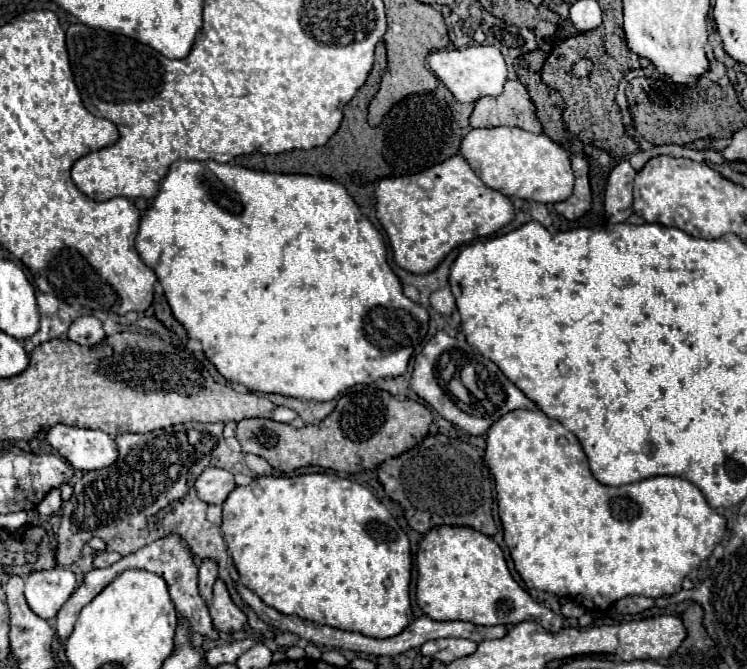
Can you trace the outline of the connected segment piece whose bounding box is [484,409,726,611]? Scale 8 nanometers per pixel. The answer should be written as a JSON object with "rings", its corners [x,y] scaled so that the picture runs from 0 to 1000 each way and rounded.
{"rings":[[[696,611],[669,623],[651,647],[648,683],[664,719],[675,809],[704,877],[766,895],[787,913],[811,910],[841,889],[878,895],[913,883],[918,859],[948,836],[972,800],[972,773],[953,764],[937,731],[913,713],[870,713],[830,728],[801,722],[771,650],[726,614]]]}

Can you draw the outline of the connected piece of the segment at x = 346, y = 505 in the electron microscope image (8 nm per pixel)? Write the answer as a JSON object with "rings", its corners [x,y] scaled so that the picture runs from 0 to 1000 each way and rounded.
{"rings":[[[418,707],[418,710],[399,710],[399,713],[343,713],[335,725],[316,728],[300,749],[297,797],[303,806],[305,824],[311,830],[311,839],[316,845],[316,854],[321,857],[321,868],[335,883],[340,883],[356,904],[367,907],[369,913],[380,919],[396,919],[418,931],[442,934],[458,943],[477,943],[477,946],[487,946],[490,952],[503,952],[503,955],[519,955],[519,952],[535,949],[554,925],[552,907],[549,907],[552,833],[549,833],[546,800],[541,797],[541,791],[535,791],[535,785],[522,770],[522,764],[490,728],[479,722],[471,722],[466,716],[455,716],[452,710],[439,710],[439,707]]]}

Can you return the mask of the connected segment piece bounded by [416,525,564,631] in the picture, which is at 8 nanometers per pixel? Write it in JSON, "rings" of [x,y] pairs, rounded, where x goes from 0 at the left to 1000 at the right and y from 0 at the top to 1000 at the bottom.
{"rings":[[[584,788],[570,797],[565,806],[560,827],[557,827],[557,845],[560,845],[560,877],[557,877],[557,898],[562,910],[584,928],[629,928],[635,934],[691,934],[699,928],[723,928],[728,940],[734,943],[750,943],[755,937],[755,922],[742,916],[739,910],[731,910],[720,904],[683,859],[675,827],[669,815],[632,791],[632,788]]]}

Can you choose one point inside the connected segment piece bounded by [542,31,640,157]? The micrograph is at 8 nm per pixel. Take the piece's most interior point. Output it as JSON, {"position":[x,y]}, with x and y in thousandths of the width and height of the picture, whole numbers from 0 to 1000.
{"position":[791,169]}

